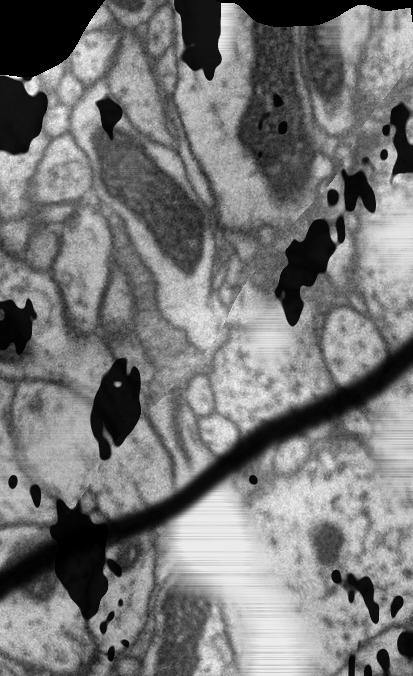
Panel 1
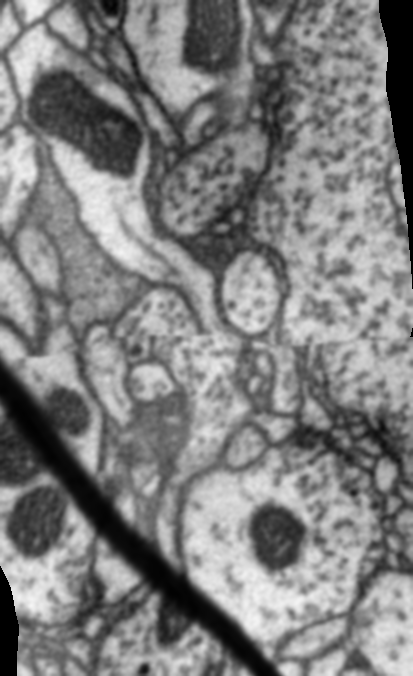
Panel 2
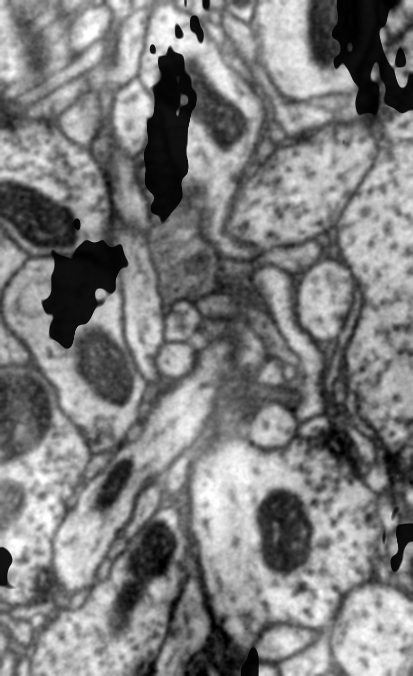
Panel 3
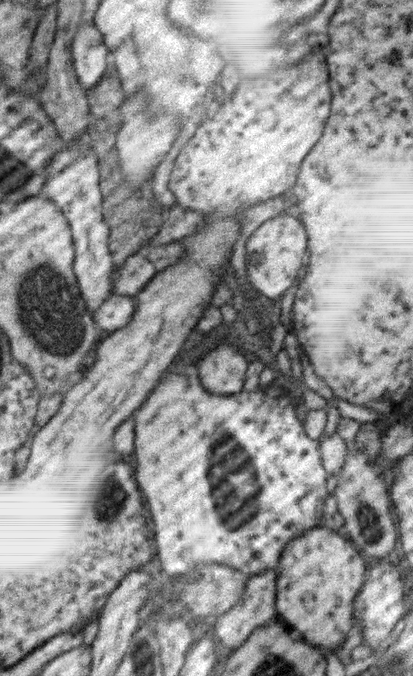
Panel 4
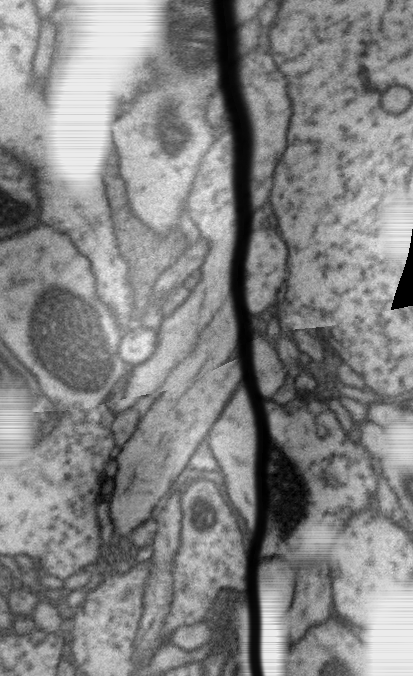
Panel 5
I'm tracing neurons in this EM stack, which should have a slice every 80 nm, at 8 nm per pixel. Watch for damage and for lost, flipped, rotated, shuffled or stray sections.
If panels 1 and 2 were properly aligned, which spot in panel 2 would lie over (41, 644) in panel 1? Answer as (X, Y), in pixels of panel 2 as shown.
(32, 605)

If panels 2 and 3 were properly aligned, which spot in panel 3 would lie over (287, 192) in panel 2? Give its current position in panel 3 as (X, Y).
(378, 211)

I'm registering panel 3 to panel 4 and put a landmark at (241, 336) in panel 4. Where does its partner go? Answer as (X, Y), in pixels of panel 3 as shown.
(289, 381)

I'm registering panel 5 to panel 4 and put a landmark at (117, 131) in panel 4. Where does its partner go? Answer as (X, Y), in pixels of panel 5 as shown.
(122, 161)

